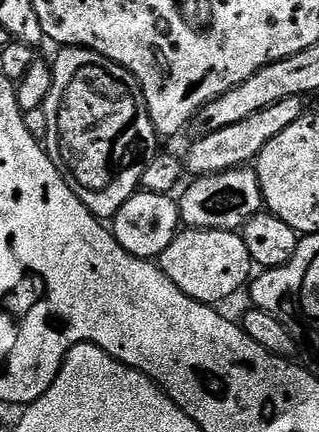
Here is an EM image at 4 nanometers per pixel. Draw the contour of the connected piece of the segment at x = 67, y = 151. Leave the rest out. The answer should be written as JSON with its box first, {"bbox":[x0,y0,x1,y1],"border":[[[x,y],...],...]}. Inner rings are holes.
{"bbox":[44,47,160,219],"border":[[[66,47],[59,53],[62,54],[52,61],[50,90],[44,106],[48,119],[44,148],[76,199],[80,199],[95,217],[113,219],[130,196],[139,192],[146,165],[155,156],[160,138],[154,132],[154,124],[146,110],[142,88],[127,69],[90,49]]]}

